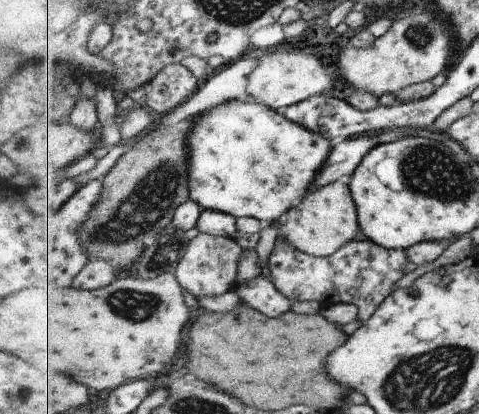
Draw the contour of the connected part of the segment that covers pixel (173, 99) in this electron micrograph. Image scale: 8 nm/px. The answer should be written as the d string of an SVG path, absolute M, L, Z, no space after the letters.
M172 64L144 86L145 96L142 103L148 109L163 115L190 100L201 84L189 69L185 69L183 65Z

